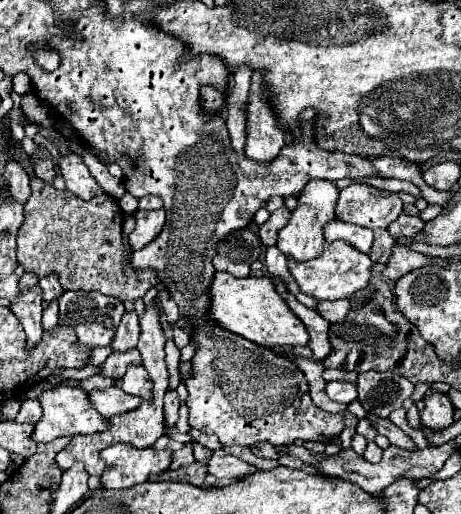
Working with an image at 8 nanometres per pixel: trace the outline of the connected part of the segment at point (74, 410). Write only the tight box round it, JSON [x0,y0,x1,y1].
[32,386,106,442]

